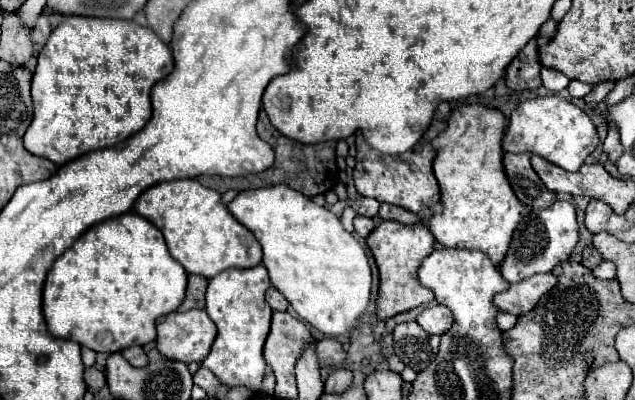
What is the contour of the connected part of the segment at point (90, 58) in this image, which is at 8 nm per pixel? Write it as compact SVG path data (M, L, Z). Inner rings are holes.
M65 16L39 52L31 84L35 114L23 136L25 148L65 164L87 150L127 140L149 122L149 92L167 76L169 64L173 64L169 44L149 26L117 18Z

